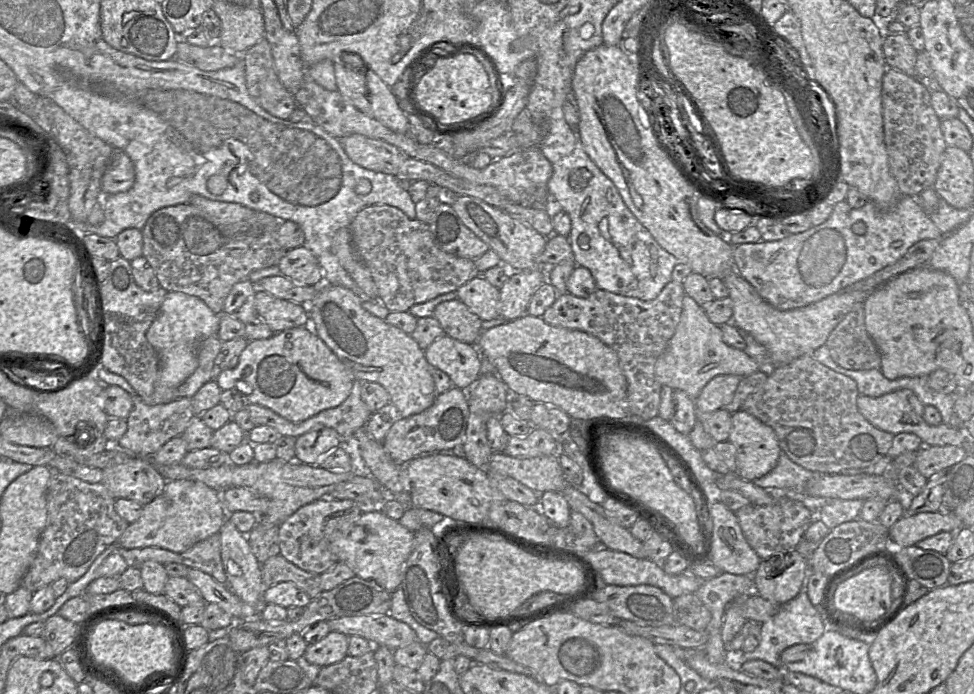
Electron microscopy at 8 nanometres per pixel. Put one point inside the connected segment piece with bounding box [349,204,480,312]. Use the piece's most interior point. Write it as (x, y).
(408, 268)

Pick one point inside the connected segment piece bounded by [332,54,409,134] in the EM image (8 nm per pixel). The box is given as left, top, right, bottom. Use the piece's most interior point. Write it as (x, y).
(364, 89)

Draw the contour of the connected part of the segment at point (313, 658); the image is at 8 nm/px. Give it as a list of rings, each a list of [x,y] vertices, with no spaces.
[[[330,631],[319,642],[308,645],[303,656],[308,662],[320,667],[338,663],[348,655],[348,639],[349,636],[343,633]]]

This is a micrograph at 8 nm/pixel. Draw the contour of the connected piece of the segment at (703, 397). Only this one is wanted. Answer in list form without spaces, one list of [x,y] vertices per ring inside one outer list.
[[[725,374],[711,379],[694,400],[697,413],[713,412],[729,404],[741,378]]]

